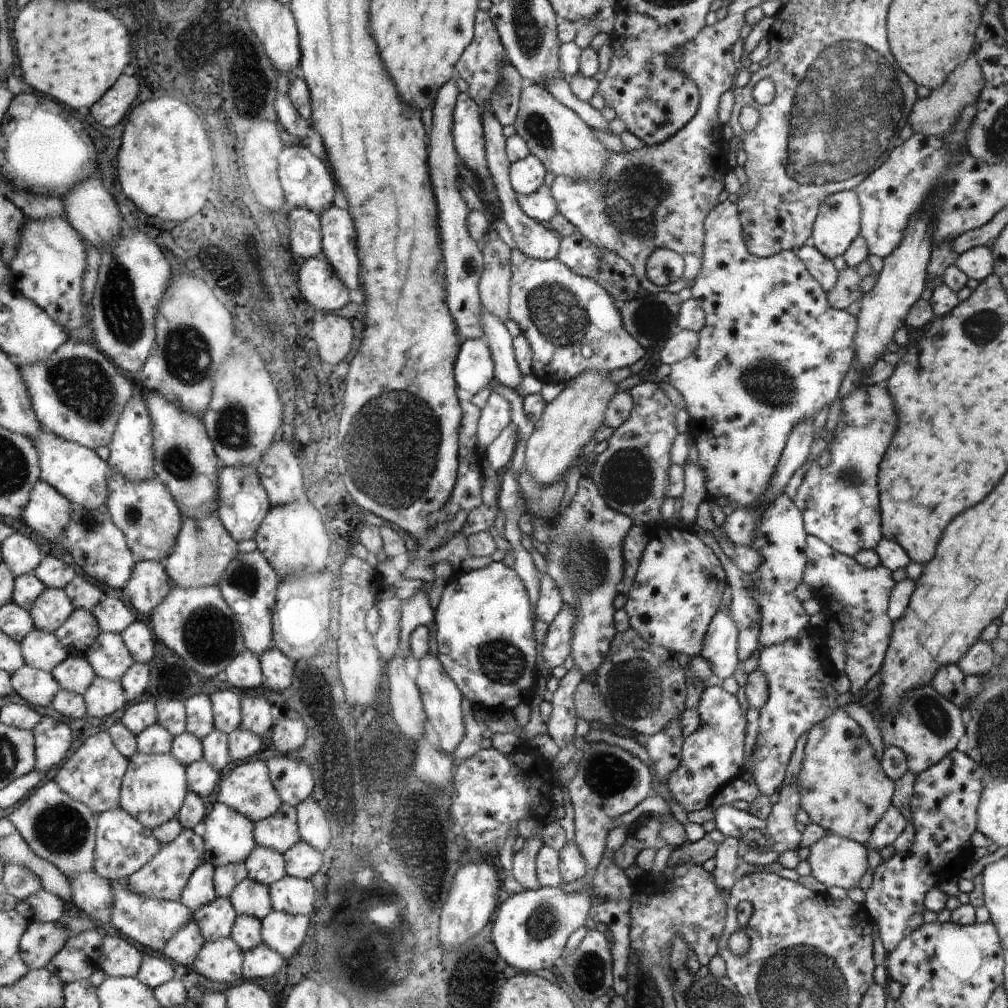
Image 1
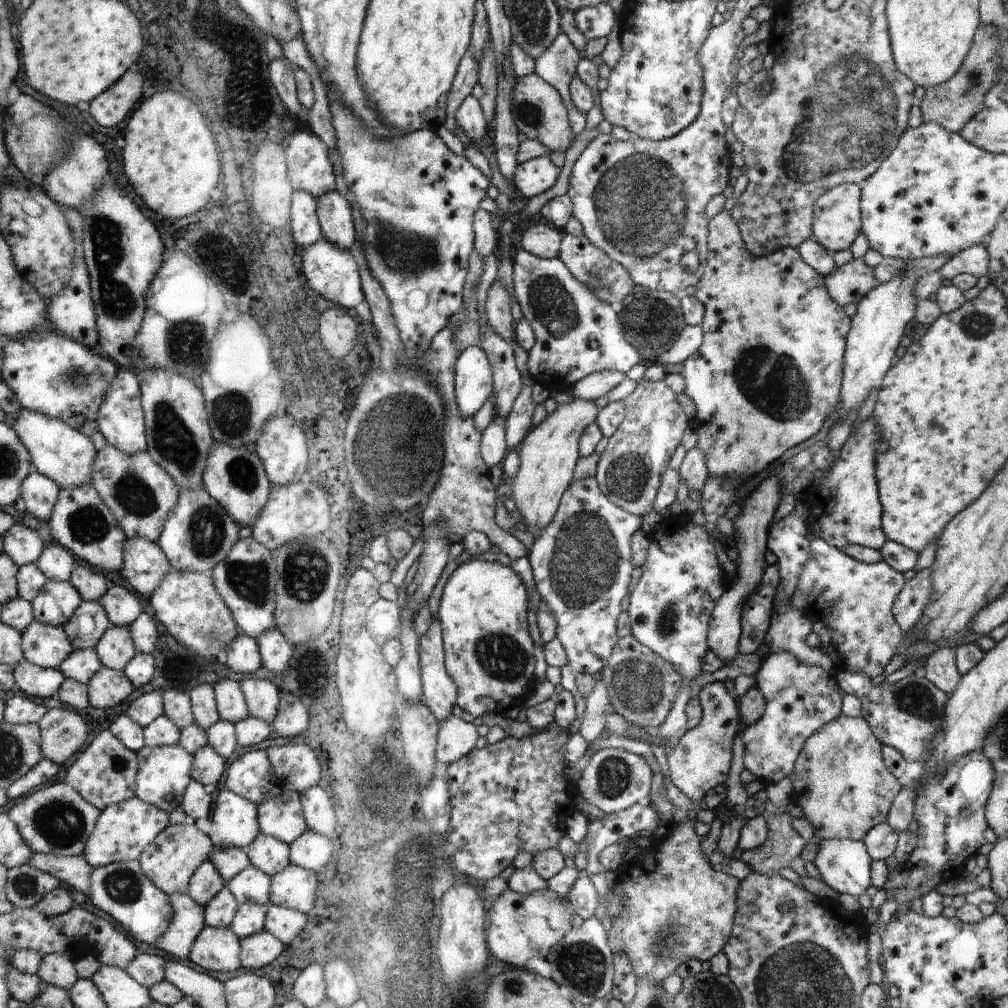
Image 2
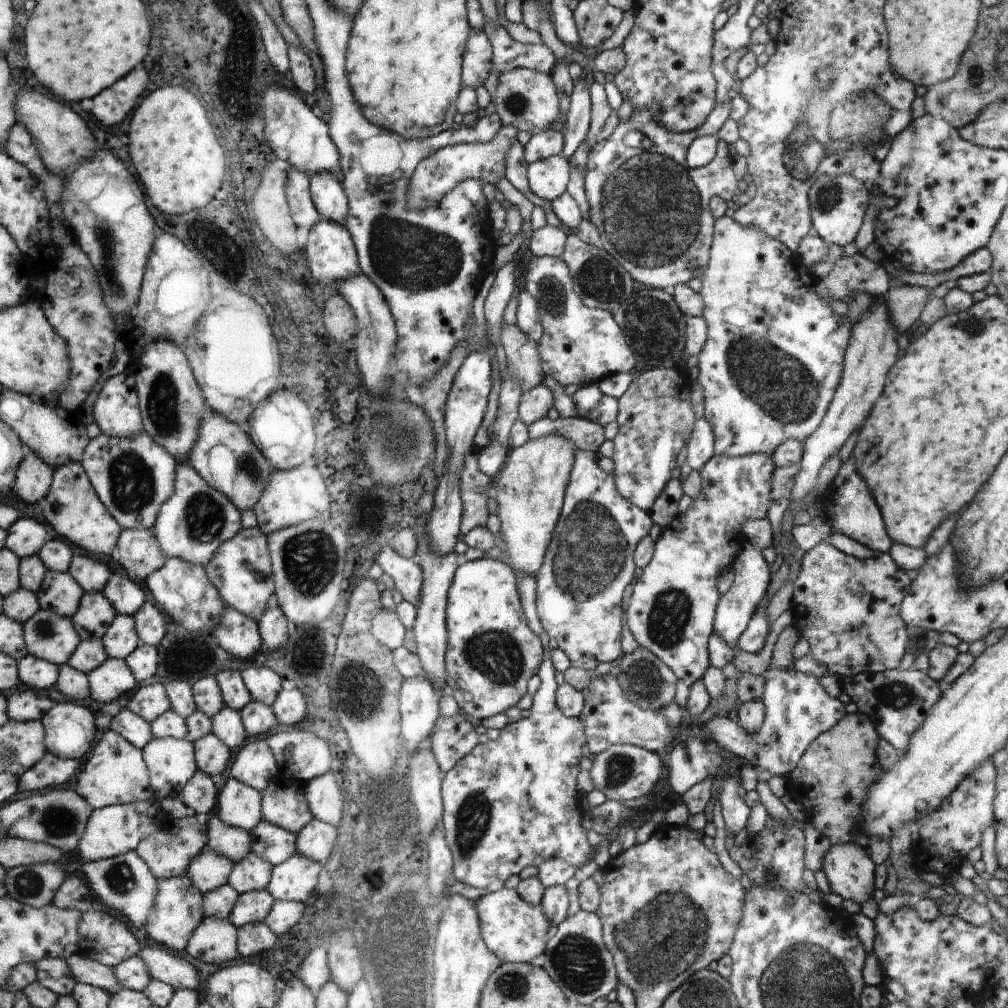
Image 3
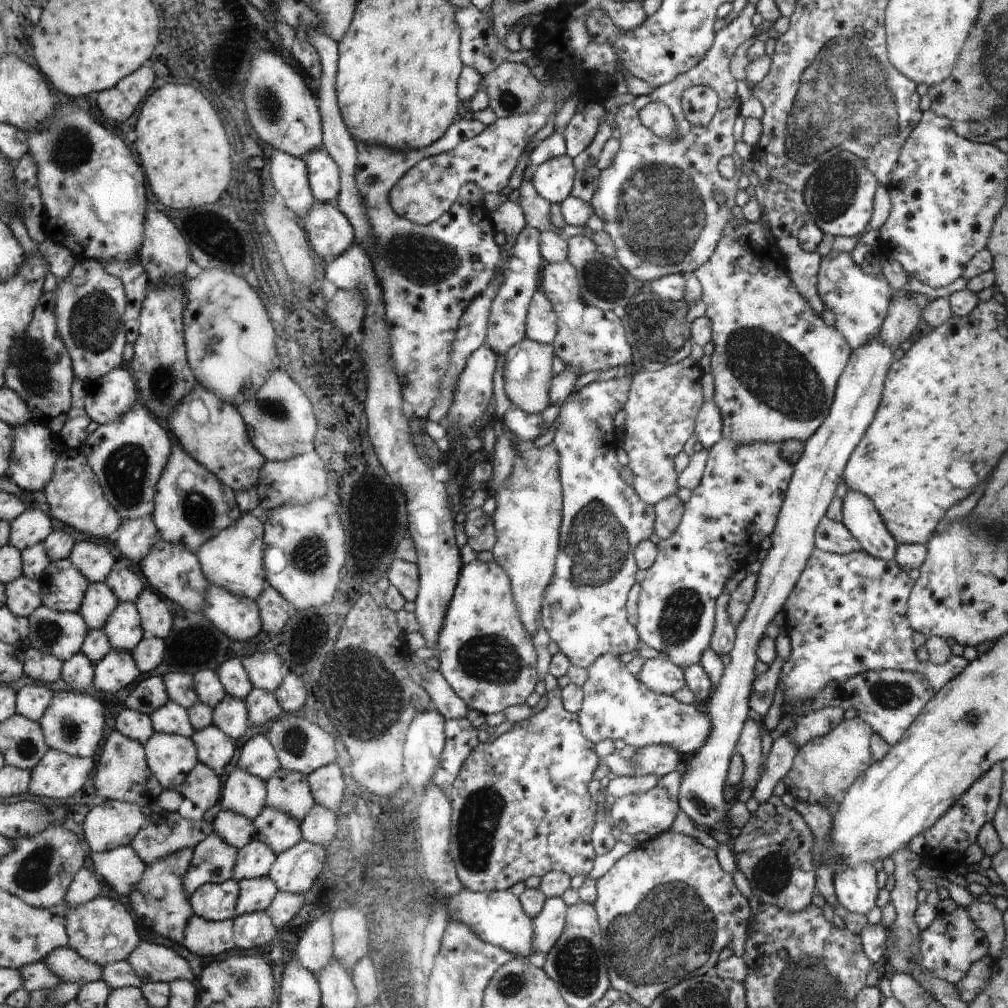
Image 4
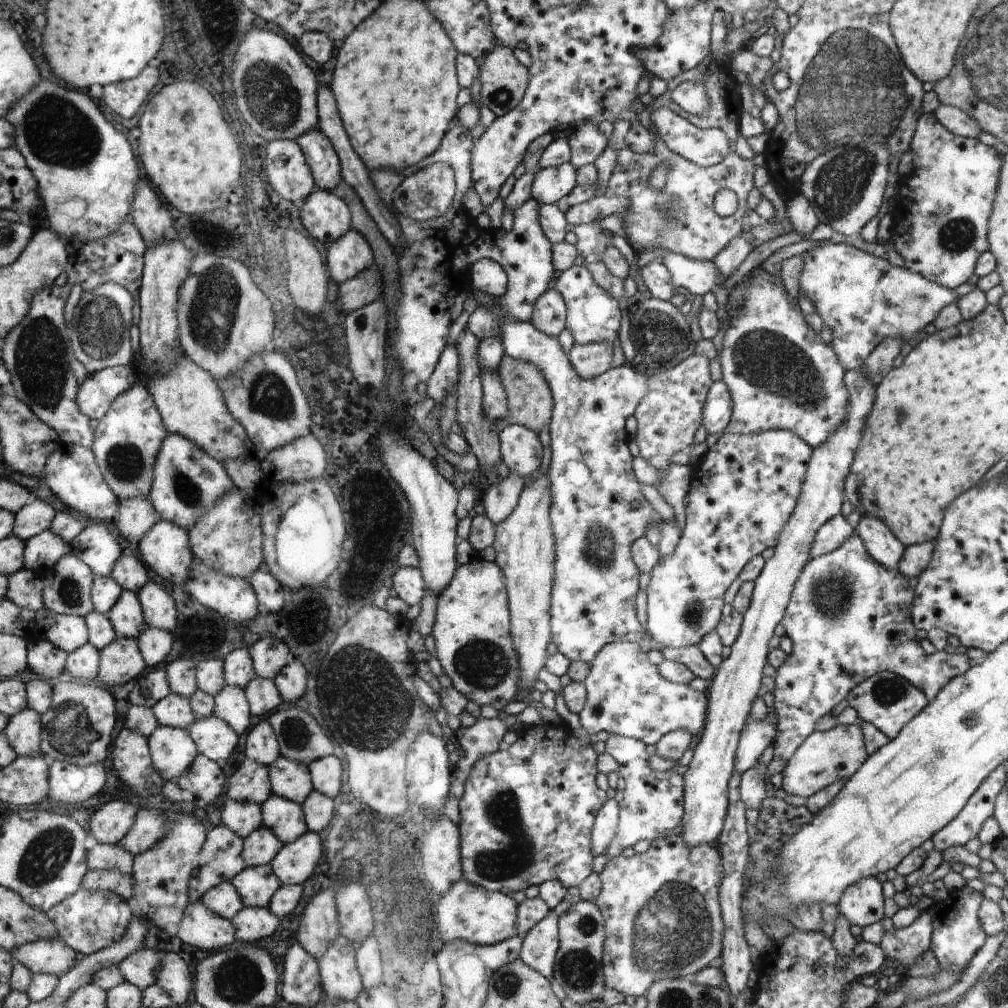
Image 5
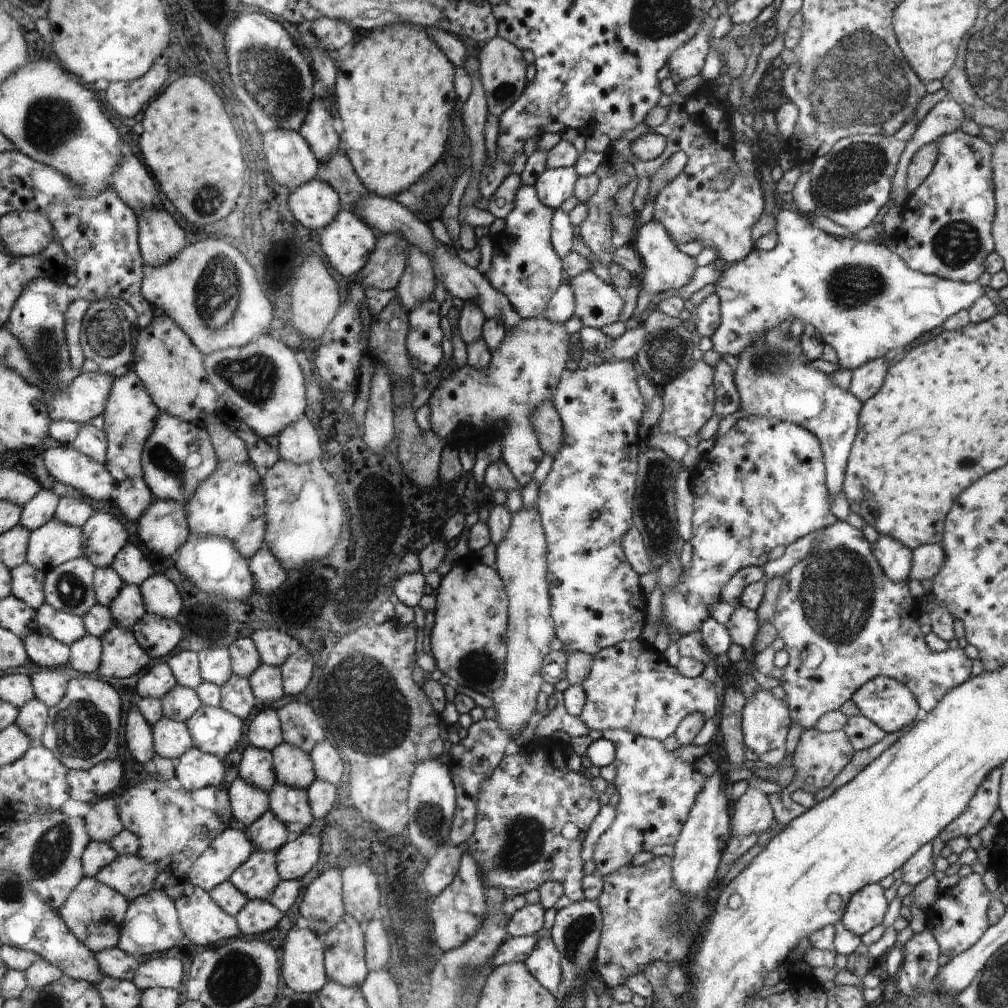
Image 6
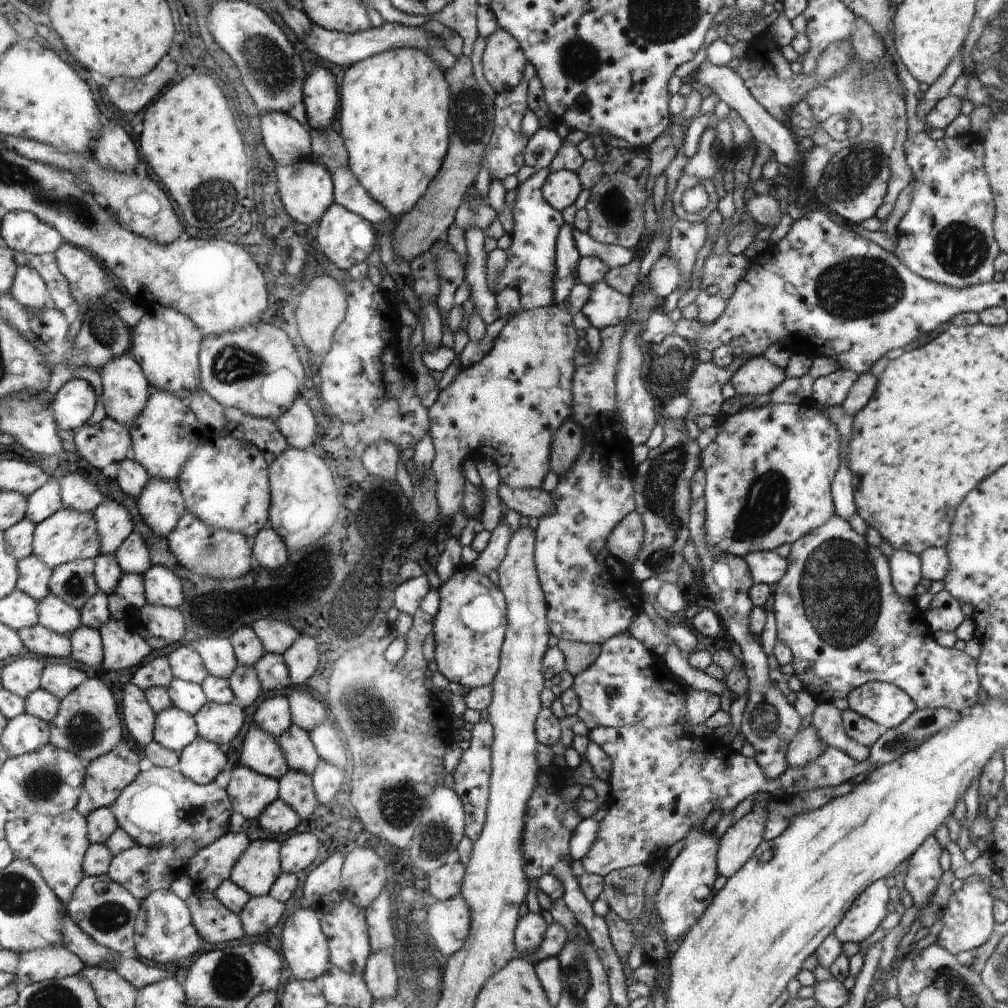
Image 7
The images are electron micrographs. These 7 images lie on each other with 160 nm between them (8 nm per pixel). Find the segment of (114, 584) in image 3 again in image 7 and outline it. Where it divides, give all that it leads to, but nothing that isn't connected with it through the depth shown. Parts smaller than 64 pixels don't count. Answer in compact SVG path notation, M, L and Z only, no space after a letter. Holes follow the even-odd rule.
M138 531L132 532L126 542L115 552L124 573L143 576L151 567L151 556Z

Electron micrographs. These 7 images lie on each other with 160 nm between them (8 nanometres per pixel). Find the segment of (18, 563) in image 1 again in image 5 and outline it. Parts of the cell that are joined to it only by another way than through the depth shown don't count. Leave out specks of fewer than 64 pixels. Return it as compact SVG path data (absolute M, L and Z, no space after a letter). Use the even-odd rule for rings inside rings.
M33 499L17 514L15 535L27 542L47 531L53 522L54 508L44 500Z

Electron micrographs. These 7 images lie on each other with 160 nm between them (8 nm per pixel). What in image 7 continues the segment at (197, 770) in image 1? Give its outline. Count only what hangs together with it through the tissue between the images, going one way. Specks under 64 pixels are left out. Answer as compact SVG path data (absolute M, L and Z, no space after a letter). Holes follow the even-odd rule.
M207 701L206 706L194 716L198 724L199 738L221 747L232 742L244 726L244 715L244 708L240 705Z

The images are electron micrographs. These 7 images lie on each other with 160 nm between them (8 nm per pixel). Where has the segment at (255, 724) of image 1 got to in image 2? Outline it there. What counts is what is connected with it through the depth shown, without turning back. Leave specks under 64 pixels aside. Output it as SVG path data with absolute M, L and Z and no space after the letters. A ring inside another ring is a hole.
M244 678L240 683L250 717L271 726L275 719L282 691L264 679Z

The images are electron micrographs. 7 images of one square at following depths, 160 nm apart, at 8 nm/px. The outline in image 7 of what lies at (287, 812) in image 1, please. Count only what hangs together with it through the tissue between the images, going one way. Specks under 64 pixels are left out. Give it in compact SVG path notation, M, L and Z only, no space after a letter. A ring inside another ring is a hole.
M291 725L280 736L279 744L292 771L300 771L311 776L321 762L319 753L310 739L310 733L295 725Z

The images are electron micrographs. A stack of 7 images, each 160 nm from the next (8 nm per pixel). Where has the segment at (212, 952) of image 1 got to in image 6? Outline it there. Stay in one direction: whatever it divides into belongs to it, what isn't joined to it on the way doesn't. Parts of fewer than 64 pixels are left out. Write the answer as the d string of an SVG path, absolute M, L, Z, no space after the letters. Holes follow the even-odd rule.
M188 883L183 890L184 895L174 903L184 937L190 942L204 946L242 935L239 926L236 926L235 917L224 912L204 889Z

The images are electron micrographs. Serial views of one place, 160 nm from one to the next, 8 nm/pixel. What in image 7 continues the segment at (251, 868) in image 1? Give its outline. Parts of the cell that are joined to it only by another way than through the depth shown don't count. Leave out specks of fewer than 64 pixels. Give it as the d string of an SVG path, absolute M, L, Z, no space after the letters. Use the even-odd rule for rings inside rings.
M289 770L279 782L279 798L290 805L299 816L299 819L308 820L312 812L318 807L312 776Z

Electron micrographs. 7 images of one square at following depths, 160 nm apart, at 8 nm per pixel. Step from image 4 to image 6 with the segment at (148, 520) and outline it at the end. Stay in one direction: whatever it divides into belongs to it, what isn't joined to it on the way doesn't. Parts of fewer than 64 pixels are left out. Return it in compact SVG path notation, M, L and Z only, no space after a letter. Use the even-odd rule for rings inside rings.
M142 476L123 480L117 489L117 506L132 522L137 522L153 505L154 496Z

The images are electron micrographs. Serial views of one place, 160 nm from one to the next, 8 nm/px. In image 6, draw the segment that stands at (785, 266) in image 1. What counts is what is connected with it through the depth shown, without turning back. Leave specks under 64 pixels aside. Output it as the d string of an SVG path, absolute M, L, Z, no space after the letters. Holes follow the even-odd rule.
M652 220L642 226L636 236L639 256L645 264L643 274L638 277L642 289L647 289L650 292L660 292L664 295L667 291L680 290L691 282L695 269L700 265L696 263L696 258L676 248L670 233L663 227L662 223ZM790 333L785 341L773 338L770 334L760 335L747 344L746 350L738 355L738 364L733 368L733 381L739 394L739 410L746 417L775 418L803 426L820 440L823 457L826 462L827 492L838 494L843 487L845 470L850 458L851 448L859 430L859 416L862 414L863 401L855 397L849 389L836 384L832 376L824 373L811 364L811 360L803 352L803 345L796 343Z

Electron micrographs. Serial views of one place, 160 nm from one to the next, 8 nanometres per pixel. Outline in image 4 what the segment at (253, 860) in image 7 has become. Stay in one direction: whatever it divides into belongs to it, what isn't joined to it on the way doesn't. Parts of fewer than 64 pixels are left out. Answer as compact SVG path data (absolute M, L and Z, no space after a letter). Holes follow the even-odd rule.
M270 876L239 880L239 897L235 906L235 918L244 913L265 911L278 892Z

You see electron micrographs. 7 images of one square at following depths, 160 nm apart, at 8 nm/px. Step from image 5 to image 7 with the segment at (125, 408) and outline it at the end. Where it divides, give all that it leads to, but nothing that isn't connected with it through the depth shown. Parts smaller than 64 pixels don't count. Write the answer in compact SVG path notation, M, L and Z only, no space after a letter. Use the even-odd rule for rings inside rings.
M129 352L112 359L97 372L101 375L103 382L104 408L107 416L126 426L129 430L130 424L133 426L140 413L147 407L148 399L150 399L152 393L152 388L143 369Z

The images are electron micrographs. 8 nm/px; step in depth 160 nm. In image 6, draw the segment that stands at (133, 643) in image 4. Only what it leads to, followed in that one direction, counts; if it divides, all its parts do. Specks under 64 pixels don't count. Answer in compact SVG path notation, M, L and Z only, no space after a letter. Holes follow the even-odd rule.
M128 583L123 584L119 595L108 608L114 617L114 624L125 629L131 629L147 613L141 588Z

